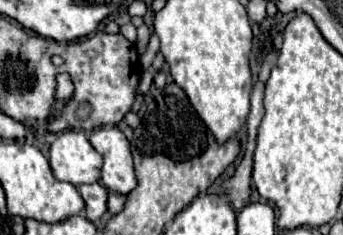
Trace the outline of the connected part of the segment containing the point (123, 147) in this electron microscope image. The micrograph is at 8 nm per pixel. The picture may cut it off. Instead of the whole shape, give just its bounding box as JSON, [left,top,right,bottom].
[90,127,136,193]

